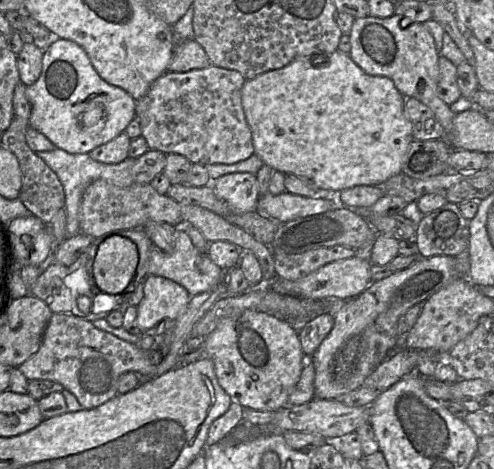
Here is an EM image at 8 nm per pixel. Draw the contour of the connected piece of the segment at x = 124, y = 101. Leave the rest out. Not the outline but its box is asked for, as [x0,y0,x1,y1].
[26,38,136,153]

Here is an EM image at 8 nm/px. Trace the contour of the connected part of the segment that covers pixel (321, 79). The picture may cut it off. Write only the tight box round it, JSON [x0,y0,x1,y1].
[242,49,414,194]

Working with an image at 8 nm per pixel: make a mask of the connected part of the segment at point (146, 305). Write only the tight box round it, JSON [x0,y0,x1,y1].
[137,275,191,331]

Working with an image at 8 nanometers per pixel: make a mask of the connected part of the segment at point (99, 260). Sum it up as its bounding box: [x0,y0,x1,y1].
[93,234,139,294]

